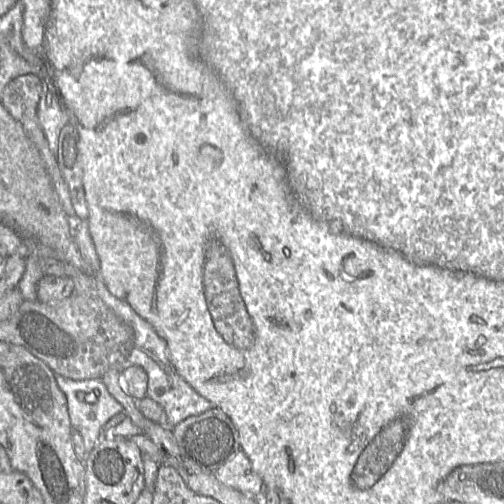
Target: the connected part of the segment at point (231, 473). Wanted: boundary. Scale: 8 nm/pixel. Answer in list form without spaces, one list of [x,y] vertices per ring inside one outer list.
[[[240,449],[213,474],[220,483],[248,496],[264,492],[262,478],[253,470],[250,460]]]

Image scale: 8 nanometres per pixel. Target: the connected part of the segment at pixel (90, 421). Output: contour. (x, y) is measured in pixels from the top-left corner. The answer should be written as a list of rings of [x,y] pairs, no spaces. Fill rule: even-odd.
[[[55,374],[58,387],[64,393],[67,400],[67,409],[72,429],[77,430],[84,441],[84,459],[86,462],[93,448],[100,441],[100,430],[113,416],[123,412],[123,406],[109,393],[101,379],[72,380]],[[95,393],[94,402],[84,401],[85,394]]]

